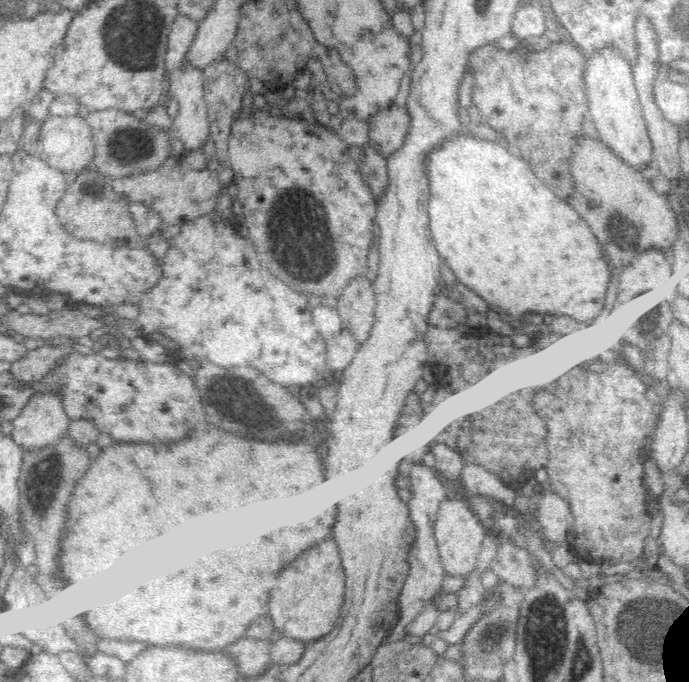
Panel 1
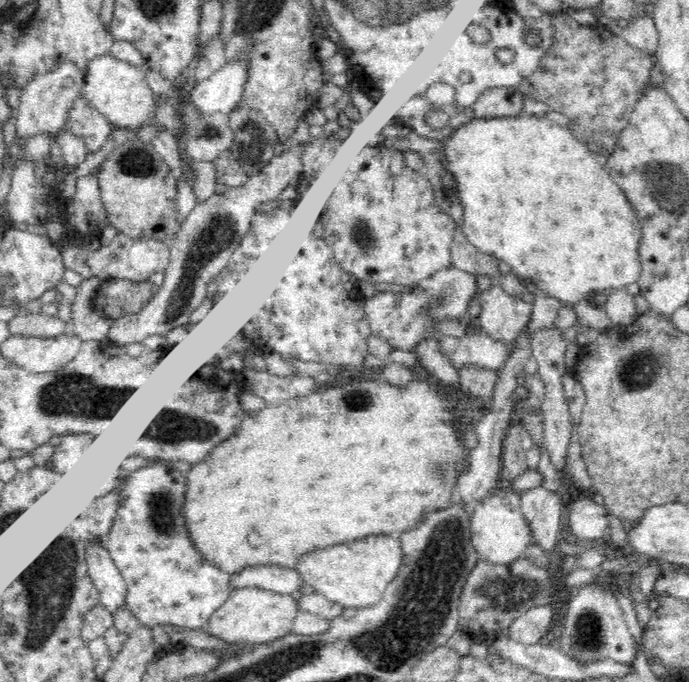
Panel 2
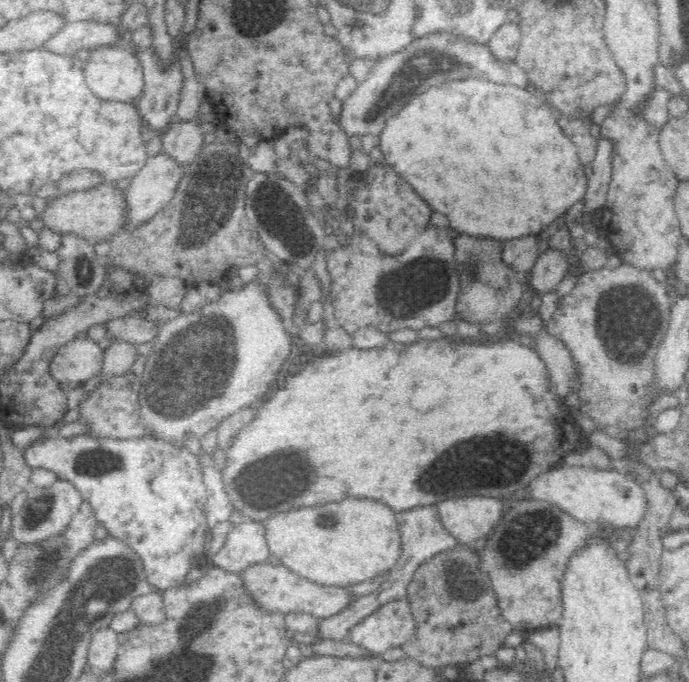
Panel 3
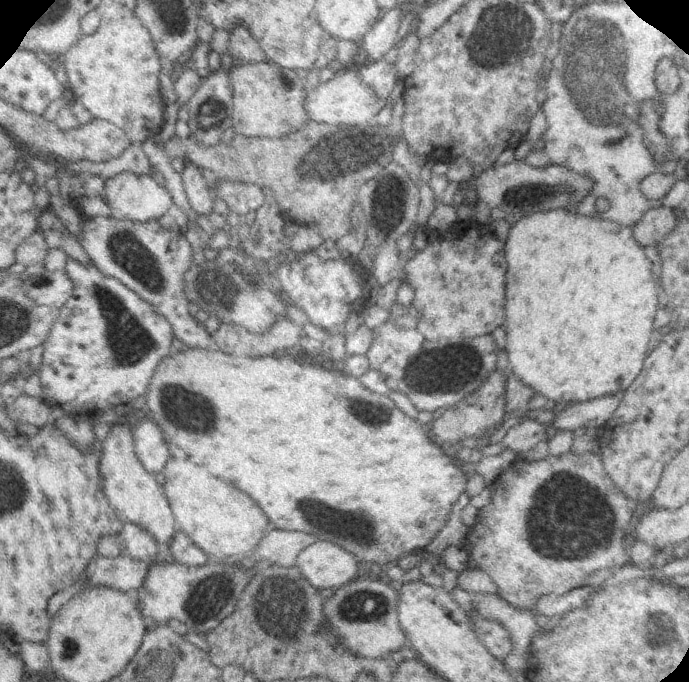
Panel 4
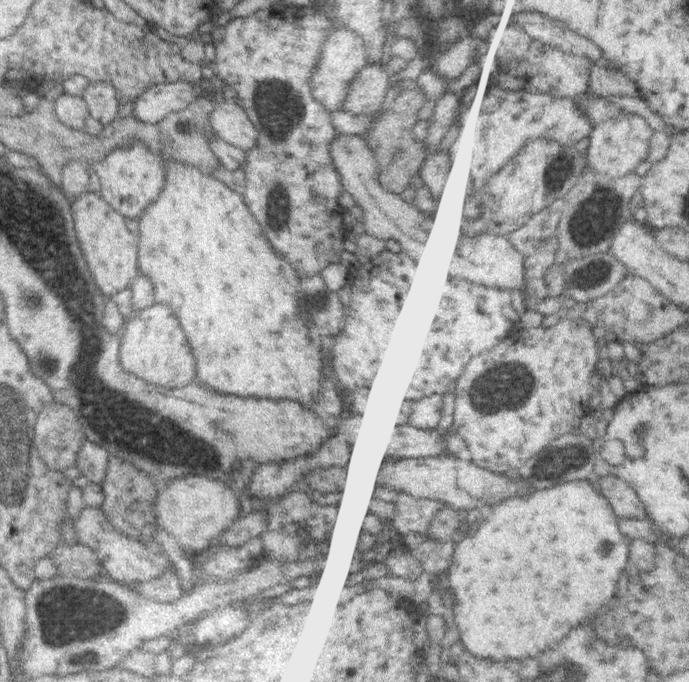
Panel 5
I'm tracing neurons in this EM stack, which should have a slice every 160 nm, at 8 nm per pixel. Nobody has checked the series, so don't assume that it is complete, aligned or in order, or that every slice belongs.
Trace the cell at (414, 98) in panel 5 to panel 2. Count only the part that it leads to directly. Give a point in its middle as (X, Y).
(114, 299)

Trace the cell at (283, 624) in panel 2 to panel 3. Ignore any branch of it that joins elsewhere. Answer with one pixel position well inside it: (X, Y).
(275, 589)

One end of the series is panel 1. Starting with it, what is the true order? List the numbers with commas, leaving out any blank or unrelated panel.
1, 5, 2, 4, 3

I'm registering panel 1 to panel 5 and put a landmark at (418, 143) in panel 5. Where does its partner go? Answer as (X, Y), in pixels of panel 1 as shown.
(41, 300)

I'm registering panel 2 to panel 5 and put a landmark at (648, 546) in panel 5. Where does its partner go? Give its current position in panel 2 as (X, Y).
(529, 101)

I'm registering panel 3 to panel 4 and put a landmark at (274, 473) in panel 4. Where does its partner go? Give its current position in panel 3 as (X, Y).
(353, 477)

